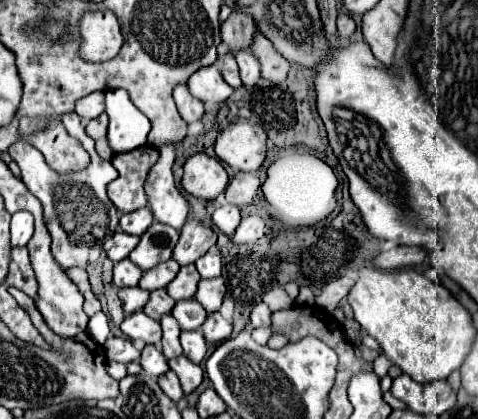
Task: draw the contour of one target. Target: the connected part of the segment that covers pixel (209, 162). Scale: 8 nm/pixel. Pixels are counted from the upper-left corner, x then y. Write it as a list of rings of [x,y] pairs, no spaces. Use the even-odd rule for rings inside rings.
[[[205,152],[193,154],[183,164],[183,180],[181,186],[195,198],[213,200],[217,198],[227,186],[227,172],[217,158],[207,156]]]

